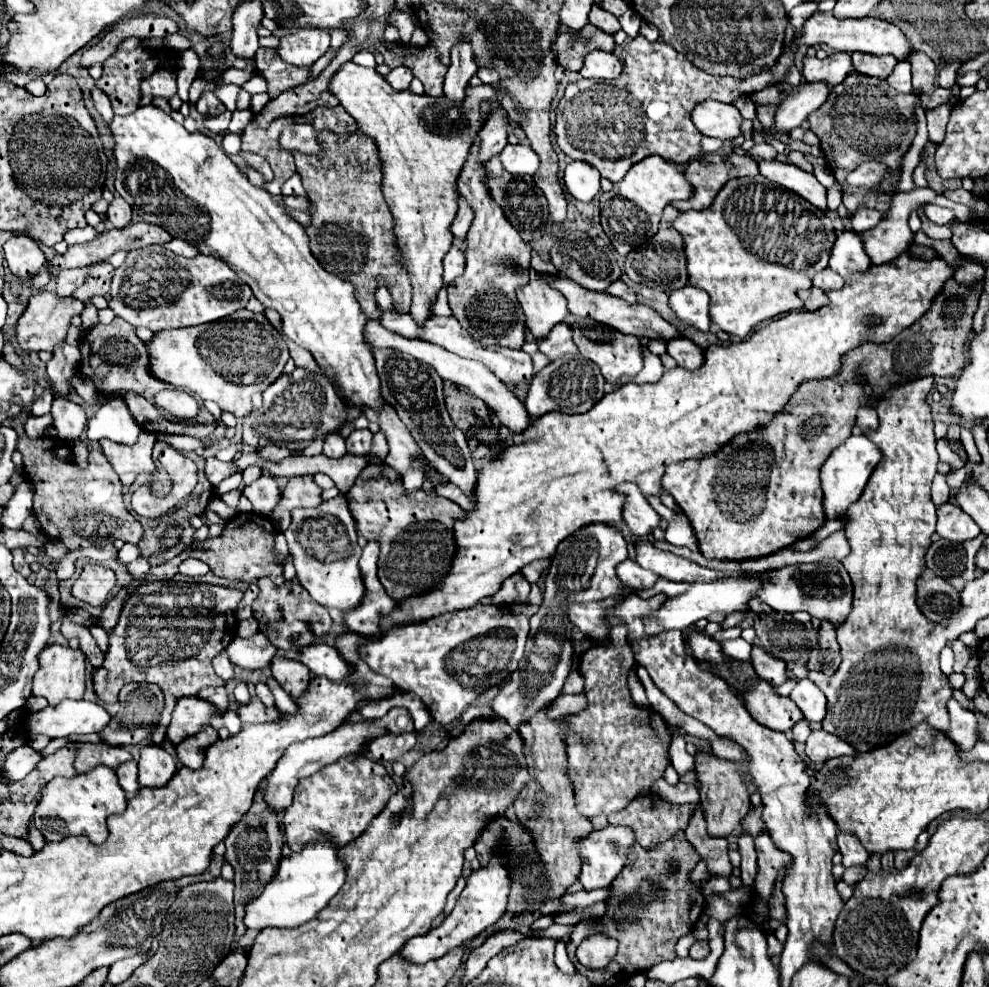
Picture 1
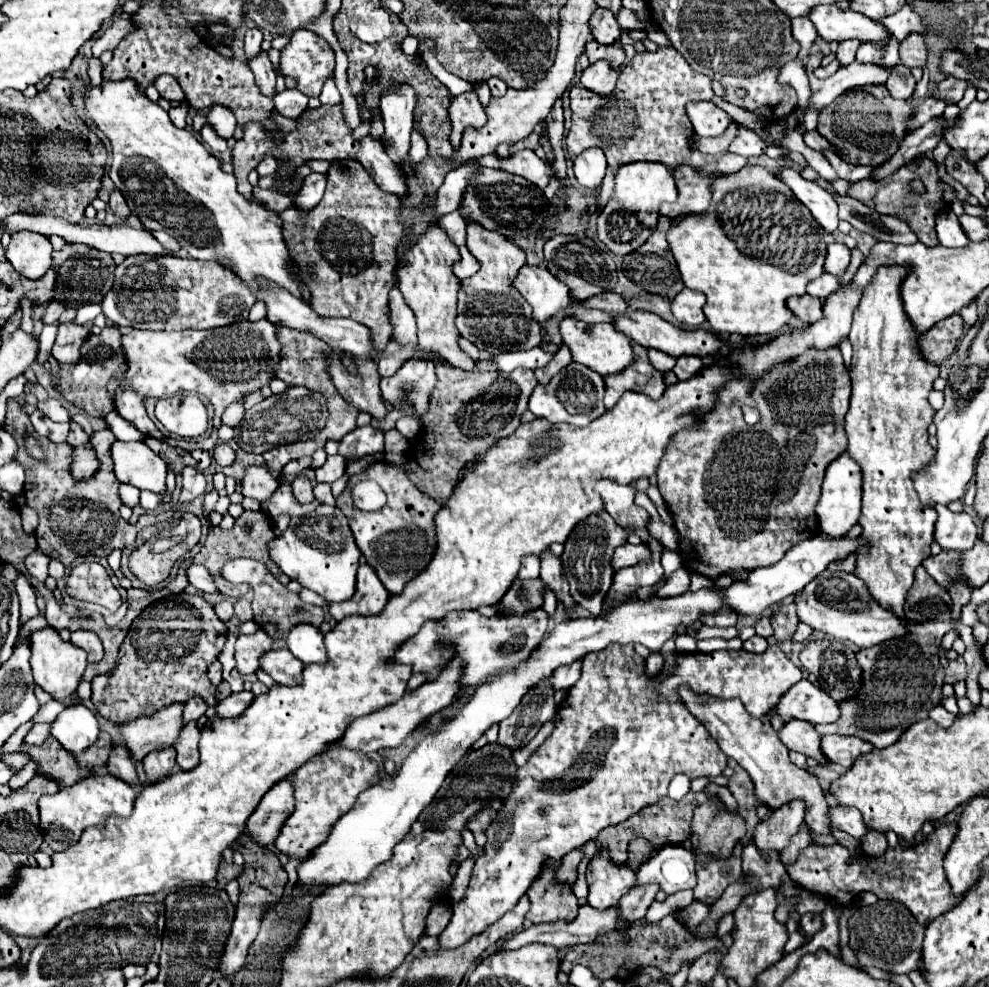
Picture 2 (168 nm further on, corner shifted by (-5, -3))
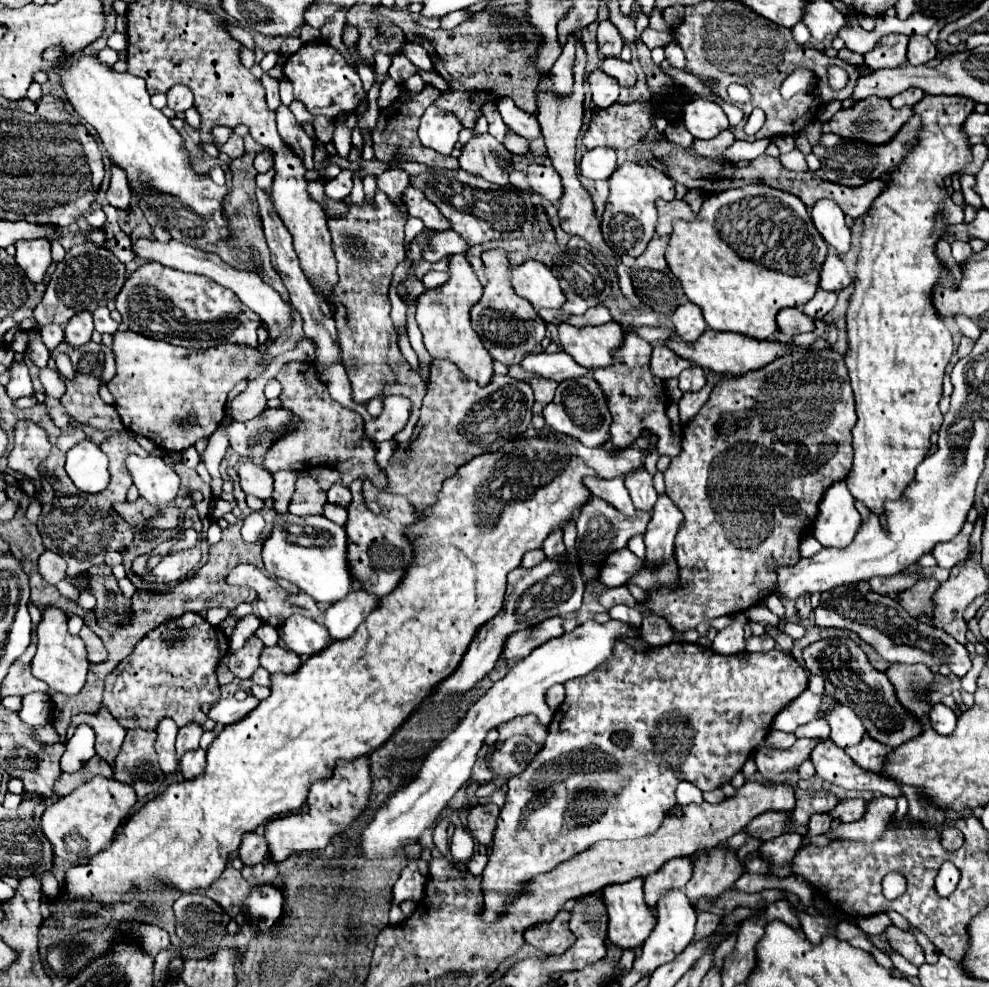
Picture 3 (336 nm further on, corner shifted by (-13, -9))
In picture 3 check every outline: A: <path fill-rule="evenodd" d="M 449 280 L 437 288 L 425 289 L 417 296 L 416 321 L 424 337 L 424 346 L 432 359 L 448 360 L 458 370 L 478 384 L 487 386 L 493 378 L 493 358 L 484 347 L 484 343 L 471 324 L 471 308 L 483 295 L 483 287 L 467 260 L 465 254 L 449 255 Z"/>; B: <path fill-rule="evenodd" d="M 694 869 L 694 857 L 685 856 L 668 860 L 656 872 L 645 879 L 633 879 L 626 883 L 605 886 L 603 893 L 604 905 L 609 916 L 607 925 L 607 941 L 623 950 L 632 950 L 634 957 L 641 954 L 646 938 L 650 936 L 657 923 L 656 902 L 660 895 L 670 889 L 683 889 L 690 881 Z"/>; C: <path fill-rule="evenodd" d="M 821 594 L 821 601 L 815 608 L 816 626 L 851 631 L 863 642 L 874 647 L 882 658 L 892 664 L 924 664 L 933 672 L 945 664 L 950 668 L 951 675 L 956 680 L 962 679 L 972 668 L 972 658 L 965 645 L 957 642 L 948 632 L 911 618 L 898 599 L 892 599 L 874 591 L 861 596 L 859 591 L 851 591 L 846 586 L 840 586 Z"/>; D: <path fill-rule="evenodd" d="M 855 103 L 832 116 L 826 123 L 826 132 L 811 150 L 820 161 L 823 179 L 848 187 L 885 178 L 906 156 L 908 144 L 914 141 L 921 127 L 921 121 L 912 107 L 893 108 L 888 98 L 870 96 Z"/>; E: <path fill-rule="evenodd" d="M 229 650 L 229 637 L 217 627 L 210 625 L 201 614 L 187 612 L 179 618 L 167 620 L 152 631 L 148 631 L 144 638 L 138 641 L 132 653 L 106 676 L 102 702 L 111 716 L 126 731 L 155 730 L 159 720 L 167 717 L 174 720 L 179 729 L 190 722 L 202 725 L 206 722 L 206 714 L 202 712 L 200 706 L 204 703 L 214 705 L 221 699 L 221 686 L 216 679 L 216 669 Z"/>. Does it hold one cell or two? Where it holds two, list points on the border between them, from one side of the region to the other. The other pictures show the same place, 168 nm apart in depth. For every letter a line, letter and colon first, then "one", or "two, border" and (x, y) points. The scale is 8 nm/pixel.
A: one
B: two, border (643, 879), (644, 899), (649, 909), (654, 913)
C: one
D: two, border (913, 113), (892, 137), (883, 143), (847, 139), (831, 130), (827, 130)
E: one

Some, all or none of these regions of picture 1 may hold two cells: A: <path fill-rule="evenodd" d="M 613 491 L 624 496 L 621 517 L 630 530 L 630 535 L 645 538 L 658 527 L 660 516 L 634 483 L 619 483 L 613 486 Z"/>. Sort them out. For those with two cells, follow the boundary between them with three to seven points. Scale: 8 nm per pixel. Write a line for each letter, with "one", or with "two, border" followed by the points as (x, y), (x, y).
A: one

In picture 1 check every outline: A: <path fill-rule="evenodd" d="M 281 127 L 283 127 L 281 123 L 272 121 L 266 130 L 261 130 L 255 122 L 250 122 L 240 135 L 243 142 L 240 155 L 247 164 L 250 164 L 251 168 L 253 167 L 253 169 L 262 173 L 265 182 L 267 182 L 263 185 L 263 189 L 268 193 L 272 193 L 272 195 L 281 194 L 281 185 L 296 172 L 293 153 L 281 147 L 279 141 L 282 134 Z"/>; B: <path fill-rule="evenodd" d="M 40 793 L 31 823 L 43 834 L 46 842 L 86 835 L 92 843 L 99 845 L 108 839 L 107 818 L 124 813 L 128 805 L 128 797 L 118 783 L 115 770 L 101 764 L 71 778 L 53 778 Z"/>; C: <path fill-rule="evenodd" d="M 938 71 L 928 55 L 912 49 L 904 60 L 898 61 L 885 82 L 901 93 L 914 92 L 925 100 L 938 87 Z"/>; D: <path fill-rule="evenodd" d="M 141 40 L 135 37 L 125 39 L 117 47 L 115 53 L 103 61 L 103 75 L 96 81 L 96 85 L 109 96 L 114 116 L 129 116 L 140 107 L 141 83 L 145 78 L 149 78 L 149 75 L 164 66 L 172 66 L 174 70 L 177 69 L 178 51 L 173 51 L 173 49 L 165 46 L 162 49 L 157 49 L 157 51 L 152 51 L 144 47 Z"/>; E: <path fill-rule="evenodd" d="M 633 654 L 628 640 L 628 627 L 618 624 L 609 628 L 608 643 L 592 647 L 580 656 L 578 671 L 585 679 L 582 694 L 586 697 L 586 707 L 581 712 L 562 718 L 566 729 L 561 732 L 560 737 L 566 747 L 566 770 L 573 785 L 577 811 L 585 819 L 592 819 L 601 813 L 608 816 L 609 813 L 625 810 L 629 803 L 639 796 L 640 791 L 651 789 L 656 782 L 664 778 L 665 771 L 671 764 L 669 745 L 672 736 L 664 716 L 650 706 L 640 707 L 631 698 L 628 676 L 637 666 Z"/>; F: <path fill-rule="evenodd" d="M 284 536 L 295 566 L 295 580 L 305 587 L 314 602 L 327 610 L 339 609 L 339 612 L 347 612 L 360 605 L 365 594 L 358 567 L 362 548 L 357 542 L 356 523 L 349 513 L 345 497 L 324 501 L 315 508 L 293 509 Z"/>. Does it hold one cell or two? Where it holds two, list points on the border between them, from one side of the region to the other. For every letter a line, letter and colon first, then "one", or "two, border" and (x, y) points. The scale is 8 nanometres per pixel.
A: two, border (242, 152), (256, 153), (268, 163), (273, 177), (267, 183)
B: one
C: two, border (904, 61), (910, 67), (911, 88), (913, 91)
D: one
E: one
F: one

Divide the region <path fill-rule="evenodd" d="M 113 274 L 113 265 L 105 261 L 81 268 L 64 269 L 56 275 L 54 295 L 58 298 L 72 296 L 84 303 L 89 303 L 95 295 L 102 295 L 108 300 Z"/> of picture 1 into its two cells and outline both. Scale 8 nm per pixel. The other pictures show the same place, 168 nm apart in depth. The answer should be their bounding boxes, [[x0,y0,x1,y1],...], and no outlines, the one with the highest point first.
[[72,261,114,303],[55,266,89,298]]

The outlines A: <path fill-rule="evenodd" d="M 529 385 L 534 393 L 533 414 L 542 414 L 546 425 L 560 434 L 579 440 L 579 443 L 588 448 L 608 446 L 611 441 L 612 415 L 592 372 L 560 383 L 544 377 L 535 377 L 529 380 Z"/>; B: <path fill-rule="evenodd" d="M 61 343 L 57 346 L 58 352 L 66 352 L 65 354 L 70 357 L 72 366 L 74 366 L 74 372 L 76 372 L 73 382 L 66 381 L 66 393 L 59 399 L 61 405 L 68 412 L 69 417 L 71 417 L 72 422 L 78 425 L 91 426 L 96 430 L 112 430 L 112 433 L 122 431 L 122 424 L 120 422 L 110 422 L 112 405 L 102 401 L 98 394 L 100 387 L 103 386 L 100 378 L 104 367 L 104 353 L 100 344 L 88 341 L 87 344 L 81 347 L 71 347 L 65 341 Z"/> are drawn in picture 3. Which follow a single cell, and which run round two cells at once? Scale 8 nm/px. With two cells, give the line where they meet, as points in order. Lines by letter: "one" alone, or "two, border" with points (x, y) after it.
A: two, border (558, 383), (553, 397), (542, 409), (543, 414)
B: one

